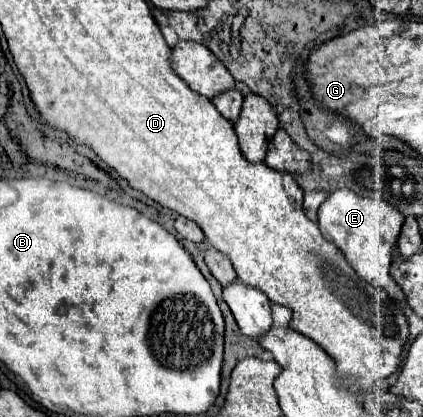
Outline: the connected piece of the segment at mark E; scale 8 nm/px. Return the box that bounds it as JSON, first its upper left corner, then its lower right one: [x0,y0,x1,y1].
[318,189,406,305]

